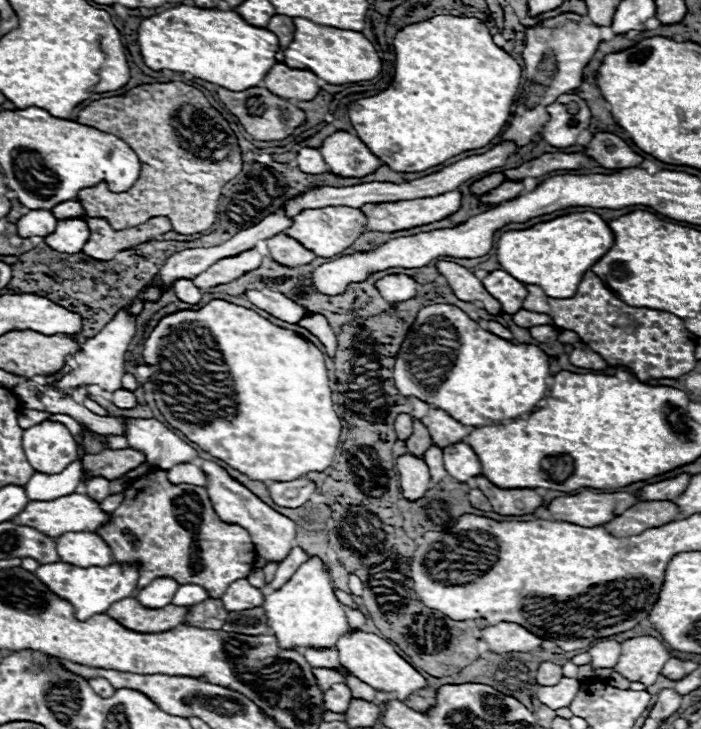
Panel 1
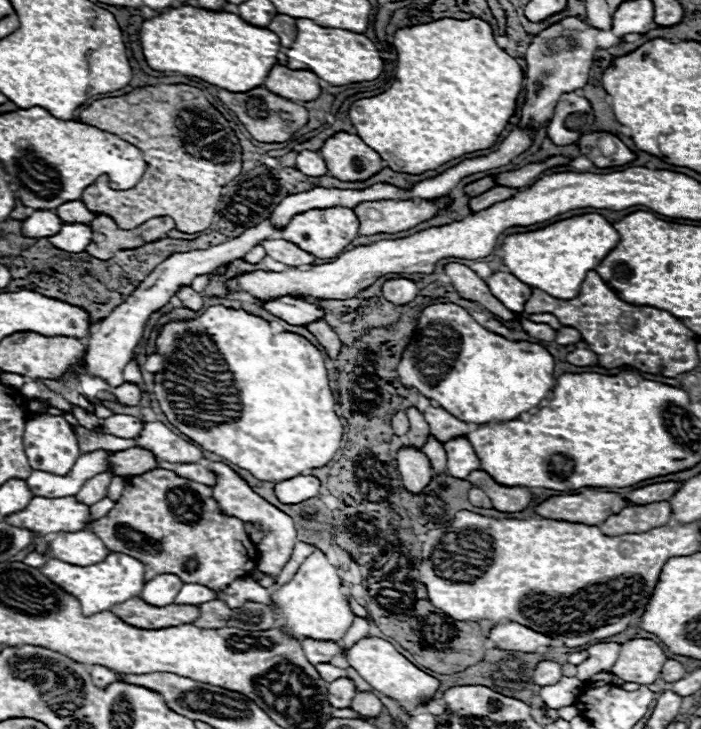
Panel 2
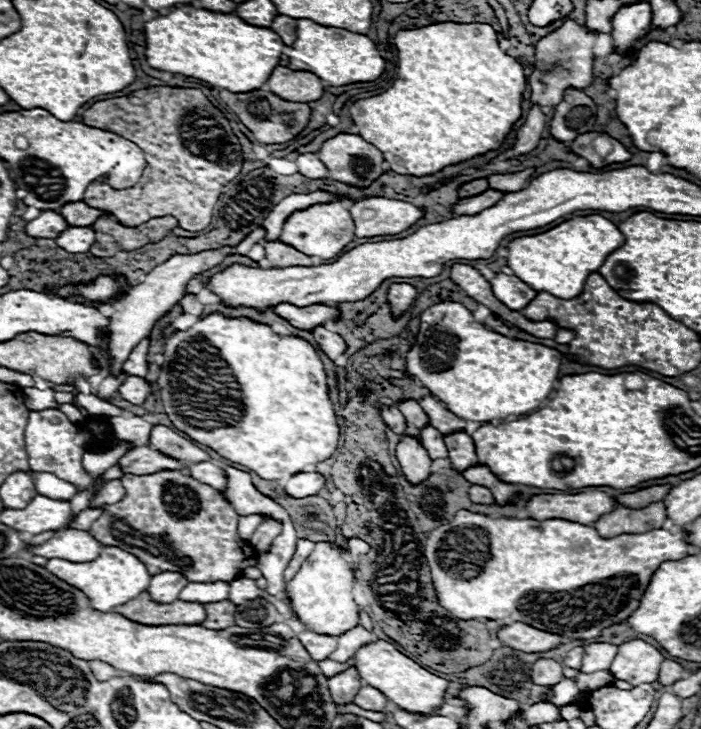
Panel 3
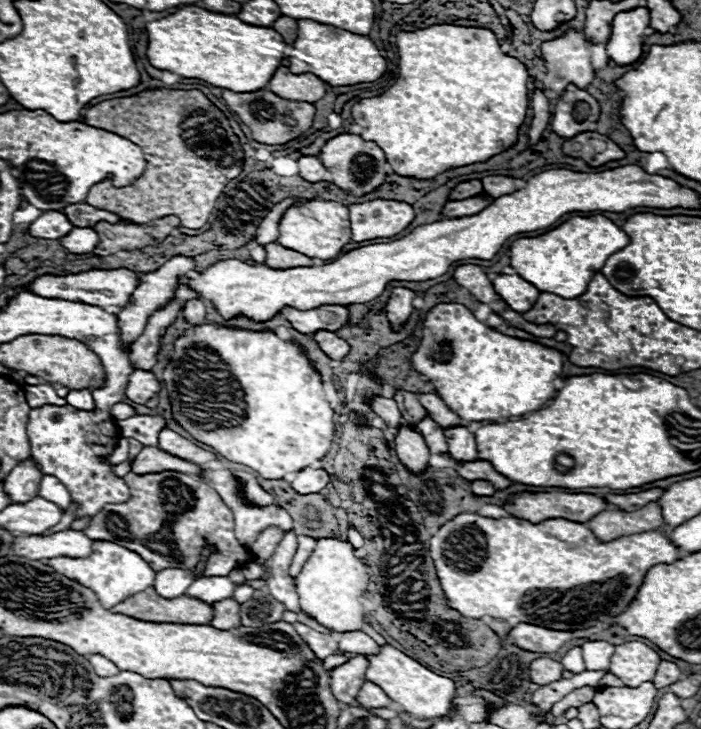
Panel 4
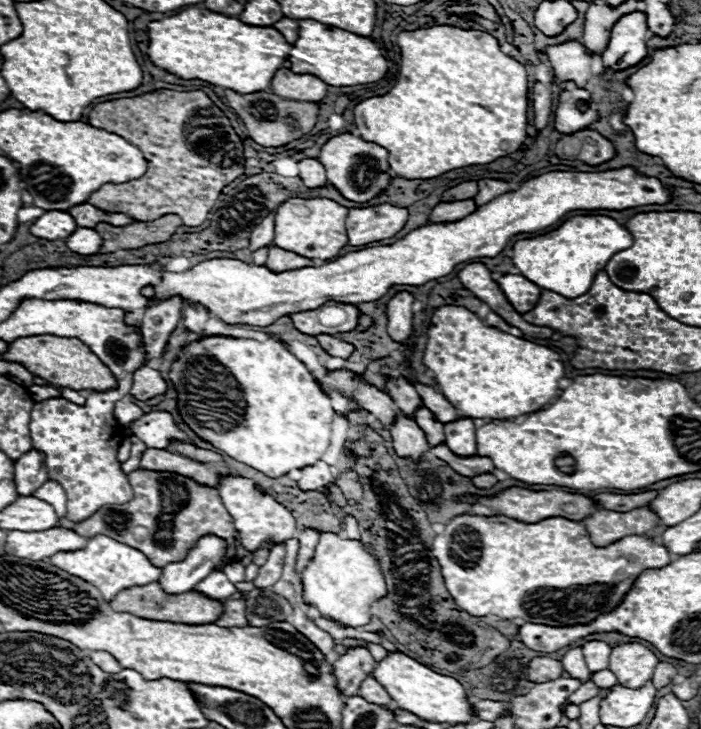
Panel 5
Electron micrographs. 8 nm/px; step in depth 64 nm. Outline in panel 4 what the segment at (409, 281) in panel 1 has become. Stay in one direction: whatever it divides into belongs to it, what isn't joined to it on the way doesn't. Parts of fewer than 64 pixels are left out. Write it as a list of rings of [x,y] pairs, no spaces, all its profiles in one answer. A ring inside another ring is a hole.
[[[394,288],[390,294],[390,300],[386,304],[386,312],[388,312],[388,320],[392,324],[394,330],[398,330],[408,316],[412,314],[412,300],[414,300],[414,292],[410,288]]]

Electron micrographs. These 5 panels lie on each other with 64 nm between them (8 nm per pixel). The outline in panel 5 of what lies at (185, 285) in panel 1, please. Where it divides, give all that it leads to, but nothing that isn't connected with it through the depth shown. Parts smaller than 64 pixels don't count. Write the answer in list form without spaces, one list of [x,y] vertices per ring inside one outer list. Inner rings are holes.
[[[188,304],[188,306],[182,310],[182,320],[184,320],[186,328],[192,330],[192,332],[198,332],[198,334],[204,332],[204,324],[206,324],[208,316],[210,316],[208,310],[202,308],[200,304]]]

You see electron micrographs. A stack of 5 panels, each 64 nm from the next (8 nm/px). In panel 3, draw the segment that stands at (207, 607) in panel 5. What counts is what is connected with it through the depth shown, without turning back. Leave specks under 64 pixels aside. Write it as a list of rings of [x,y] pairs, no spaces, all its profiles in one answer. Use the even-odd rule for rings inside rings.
[[[142,592],[134,600],[114,608],[114,612],[122,614],[124,618],[150,624],[150,626],[166,626],[166,624],[200,624],[204,620],[204,606],[194,602],[176,600],[174,604],[154,604],[150,594]]]

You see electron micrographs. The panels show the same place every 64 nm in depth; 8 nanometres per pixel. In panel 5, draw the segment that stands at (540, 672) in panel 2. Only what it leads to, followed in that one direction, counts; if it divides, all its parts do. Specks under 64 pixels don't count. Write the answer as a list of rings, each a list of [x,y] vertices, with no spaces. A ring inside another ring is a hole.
[[[538,656],[532,658],[528,664],[528,680],[530,682],[546,682],[546,680],[556,680],[560,678],[564,672],[562,664],[558,660],[546,658],[546,656]]]

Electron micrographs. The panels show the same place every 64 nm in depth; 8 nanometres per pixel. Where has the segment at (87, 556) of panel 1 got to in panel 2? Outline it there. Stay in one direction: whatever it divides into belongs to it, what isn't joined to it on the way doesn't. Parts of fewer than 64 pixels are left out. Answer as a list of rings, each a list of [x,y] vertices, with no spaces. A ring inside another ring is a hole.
[[[90,530],[60,532],[50,542],[50,556],[76,566],[90,566],[106,560],[108,548]]]

